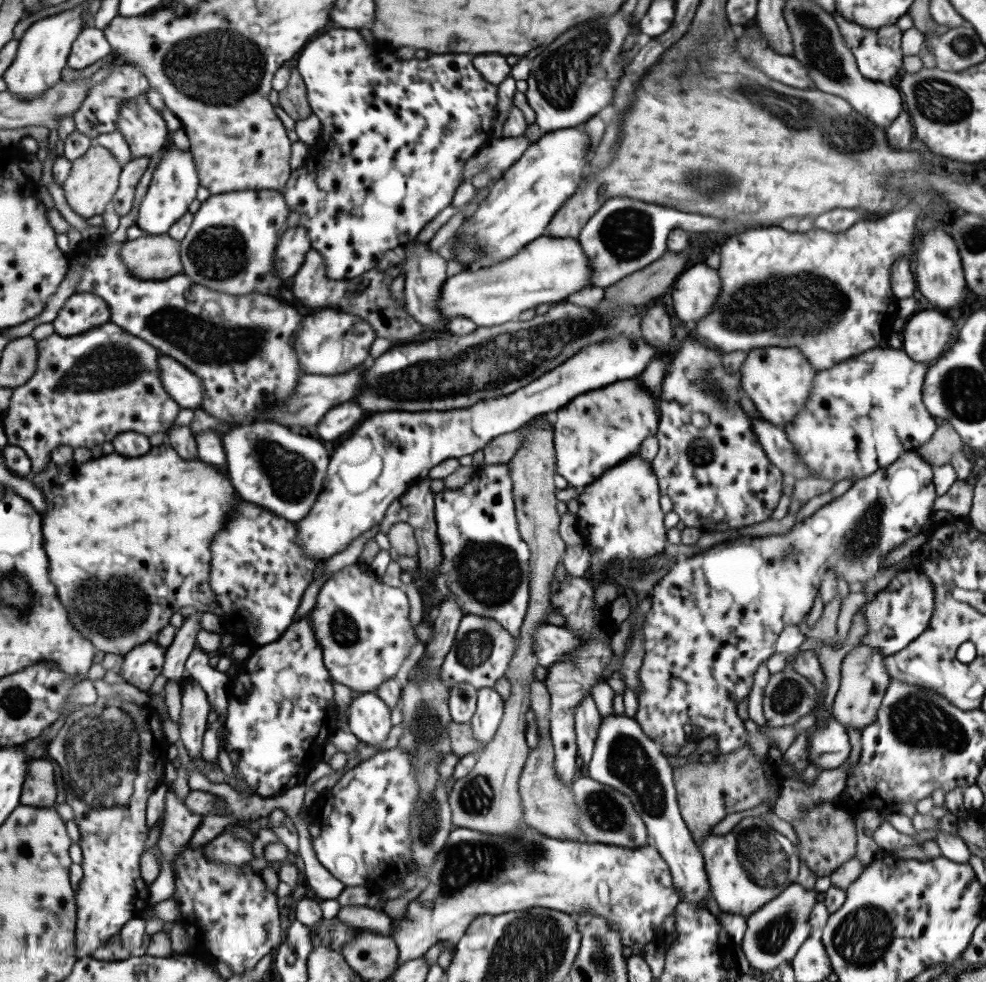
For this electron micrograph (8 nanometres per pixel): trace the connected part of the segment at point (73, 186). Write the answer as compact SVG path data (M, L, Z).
M92 143L84 155L74 160L71 174L61 186L66 202L75 213L85 219L103 214L107 210L107 206L116 198L116 192L120 188L122 169L122 164L112 150Z

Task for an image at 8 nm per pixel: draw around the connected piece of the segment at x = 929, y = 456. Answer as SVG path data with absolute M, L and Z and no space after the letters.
M937 420L932 437L913 451L929 465L942 466L949 464L955 453L962 453L963 445L960 436L947 421Z

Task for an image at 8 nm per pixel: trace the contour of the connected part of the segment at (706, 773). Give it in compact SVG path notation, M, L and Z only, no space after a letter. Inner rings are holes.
M746 743L729 754L719 753L711 763L703 764L697 760L672 769L678 810L695 845L699 847L701 837L711 835L713 825L719 823L728 813L753 809L761 804L769 809L775 806L773 797L777 798L777 794L773 795L774 788L769 786L769 781L762 779L761 764L769 766L771 771L776 768L767 762L766 757L763 763L759 763Z

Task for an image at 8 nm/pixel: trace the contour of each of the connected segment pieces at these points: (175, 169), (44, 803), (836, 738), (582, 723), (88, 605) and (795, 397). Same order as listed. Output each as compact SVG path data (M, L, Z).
M175 146L169 147L153 173L149 192L141 200L137 226L144 233L146 232L146 235L168 233L175 222L187 213L187 206L193 202L197 186L198 174L190 151L185 151Z
M32 758L25 777L24 792L20 798L22 805L35 808L53 808L57 806L57 786L55 786L55 768L47 759Z
M831 716L824 727L812 726L809 729L809 767L814 767L819 772L843 765L850 750L846 728Z
M583 697L579 704L575 705L574 713L574 735L576 736L576 754L581 757L583 766L580 775L586 775L586 764L592 755L593 741L597 734L599 721L602 716L598 713L594 700Z
M163 444L163 446L153 446L151 452L141 456L141 458L125 458L119 454L109 454L105 458L85 462L85 464L77 464L77 462L72 461L67 465L59 466L51 462L45 471L34 474L31 480L37 488L41 488L48 501L46 514L43 514L43 532L45 550L49 554L49 560L51 560L51 578L57 585L58 594L61 594L60 599L68 608L74 627L80 630L80 633L83 633L87 640L93 642L95 649L104 654L111 652L123 658L139 645L144 645L153 640L158 632L161 632L161 628L169 626L171 616L180 608L191 606L193 612L205 613L209 610L211 602L217 603L216 595L209 582L212 560L209 542L215 538L217 532L224 528L225 520L229 520L227 516L229 516L229 512L232 512L233 504L239 498L237 492L231 488L226 474L209 468L209 464L205 464L197 458L195 460L181 460L175 454L171 444Z
M777 346L749 350L739 374L742 391L751 400L761 419L780 427L791 422L794 414L803 409L815 378L815 370L809 366L809 360L803 358L797 348Z

